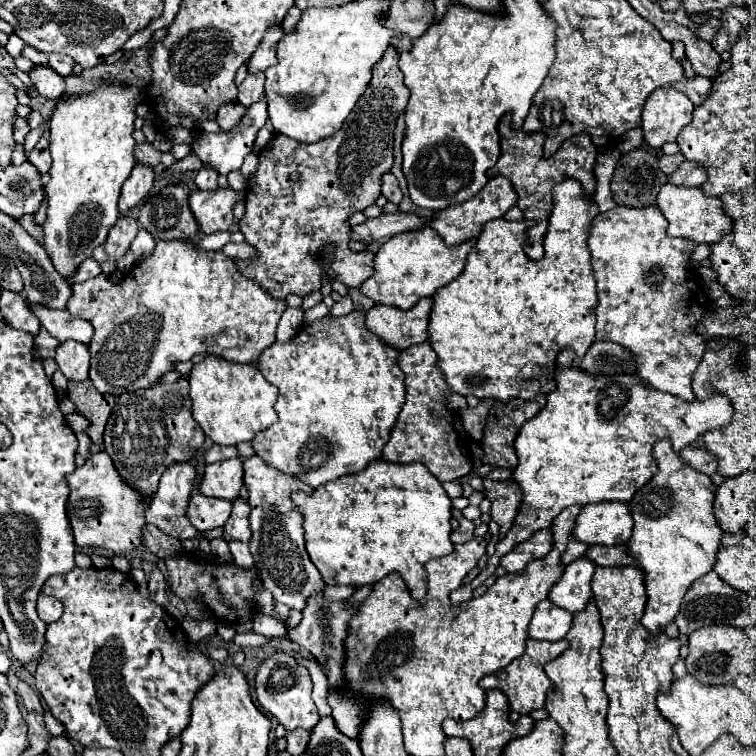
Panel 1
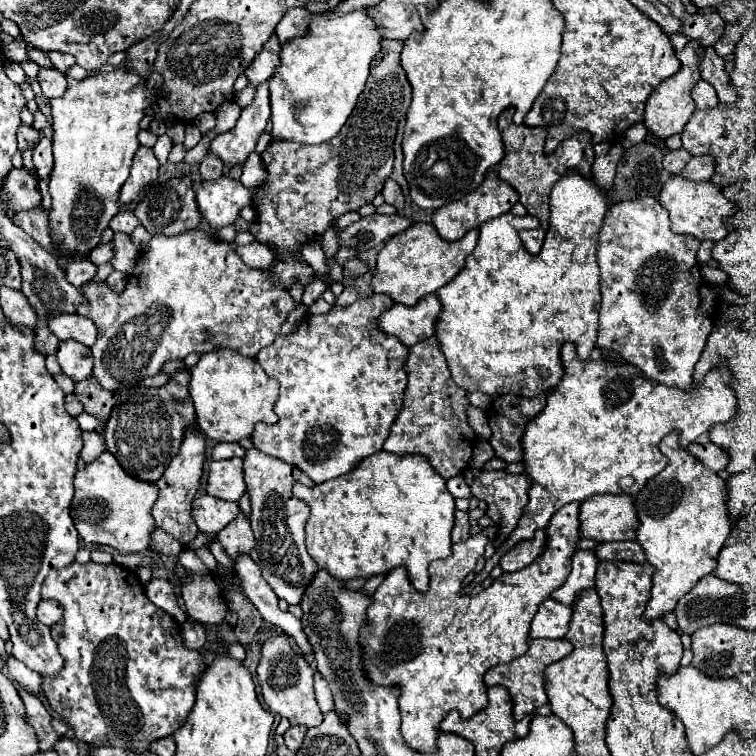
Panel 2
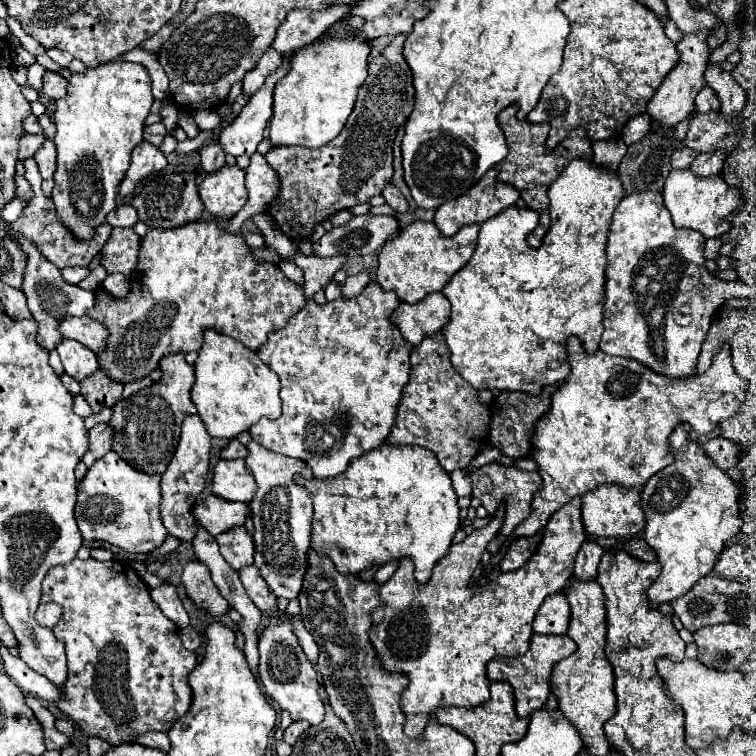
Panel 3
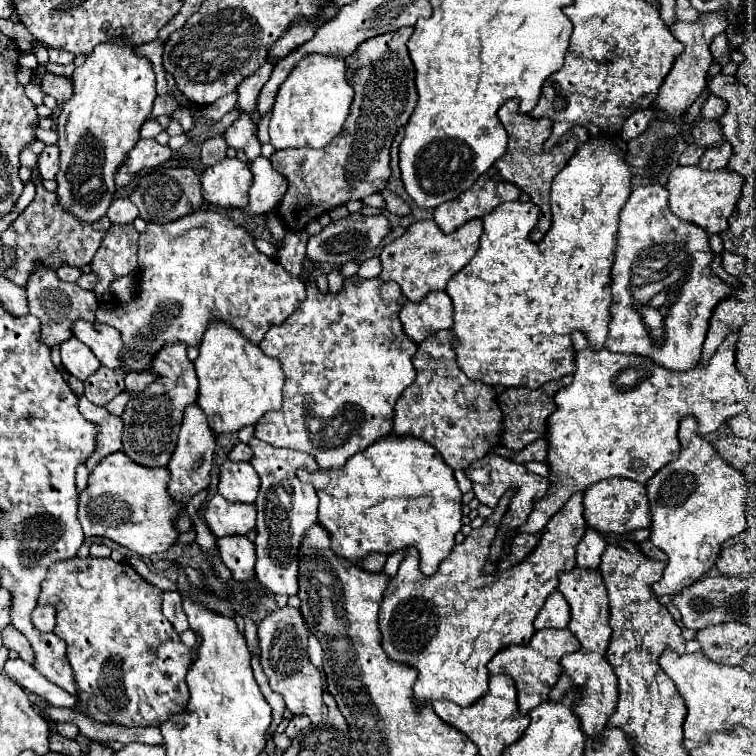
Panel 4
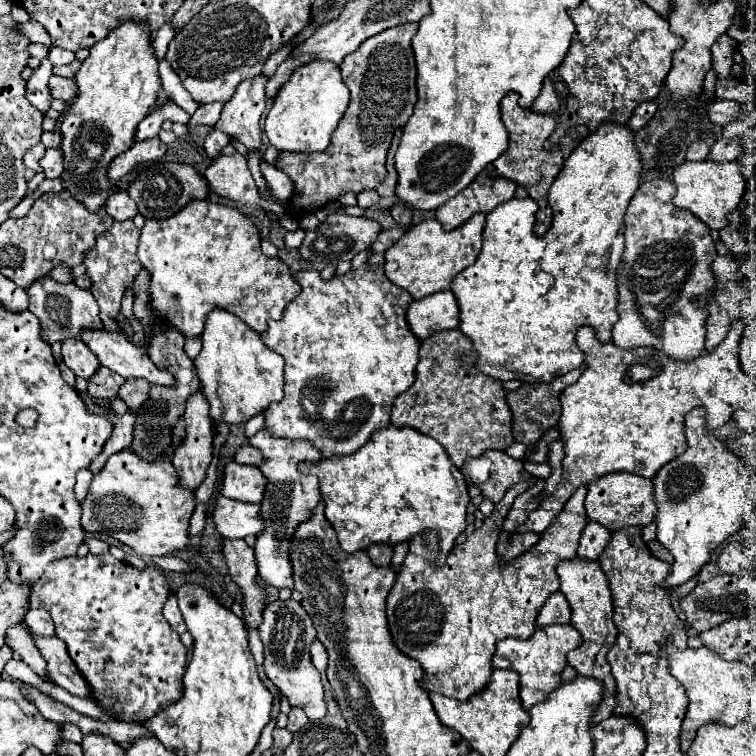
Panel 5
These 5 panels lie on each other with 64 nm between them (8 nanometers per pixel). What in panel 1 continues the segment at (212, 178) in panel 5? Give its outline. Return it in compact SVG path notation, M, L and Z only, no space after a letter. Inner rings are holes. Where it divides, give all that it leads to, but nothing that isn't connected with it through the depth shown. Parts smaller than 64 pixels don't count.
M216 188L216 192L192 192L190 210L200 232L212 234L218 230L228 230L234 222L232 206L238 200L244 200L244 192L236 192L232 188Z

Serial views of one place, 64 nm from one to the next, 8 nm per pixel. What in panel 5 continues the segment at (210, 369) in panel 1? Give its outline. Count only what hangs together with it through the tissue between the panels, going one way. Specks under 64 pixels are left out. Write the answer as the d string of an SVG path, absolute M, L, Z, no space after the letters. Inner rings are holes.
M214 308L208 314L206 330L202 332L202 350L194 358L194 366L202 384L206 402L210 404L210 418L226 422L228 426L244 424L256 414L262 414L272 402L284 396L284 358L264 346L260 336L244 326L232 314Z

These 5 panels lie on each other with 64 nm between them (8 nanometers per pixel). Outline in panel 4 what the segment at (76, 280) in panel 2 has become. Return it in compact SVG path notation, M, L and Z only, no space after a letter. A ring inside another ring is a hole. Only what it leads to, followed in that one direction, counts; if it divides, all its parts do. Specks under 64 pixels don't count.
M62 266L62 268L56 270L56 274L58 274L60 280L64 280L64 282L76 282L76 280L82 276L82 270L72 268L72 266Z

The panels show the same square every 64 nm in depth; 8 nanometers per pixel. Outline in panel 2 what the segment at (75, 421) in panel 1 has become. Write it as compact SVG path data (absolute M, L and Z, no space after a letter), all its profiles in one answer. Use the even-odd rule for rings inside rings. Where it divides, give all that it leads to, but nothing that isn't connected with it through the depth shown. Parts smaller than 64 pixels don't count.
M86 412L76 416L76 419L82 431L92 431L98 424L102 423L97 418L86 414Z

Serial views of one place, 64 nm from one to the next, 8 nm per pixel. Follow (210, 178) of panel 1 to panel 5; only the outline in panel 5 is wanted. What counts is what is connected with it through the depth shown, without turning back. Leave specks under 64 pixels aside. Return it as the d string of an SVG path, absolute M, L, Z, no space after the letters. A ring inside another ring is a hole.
M212 130L204 142L204 152L210 160L218 158L222 148L230 144L230 136L224 136L224 132L218 132L218 130Z

